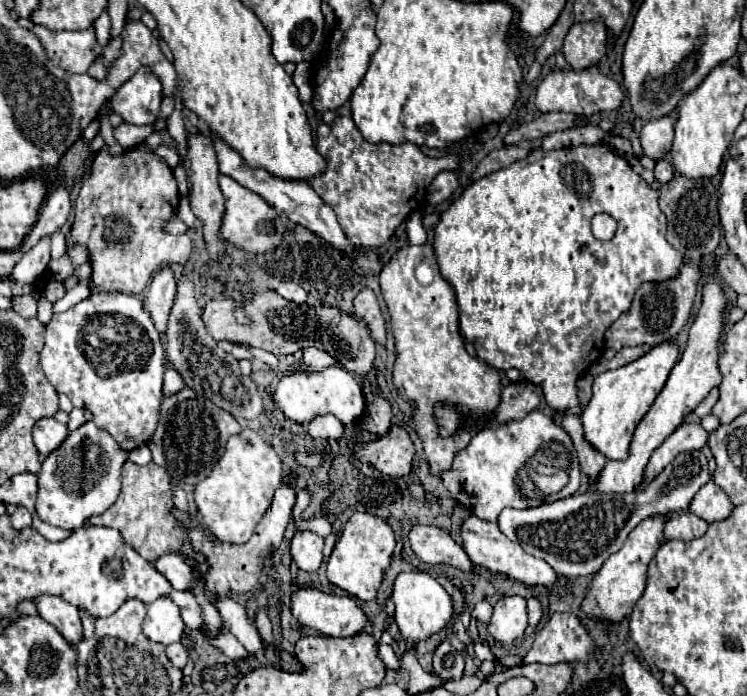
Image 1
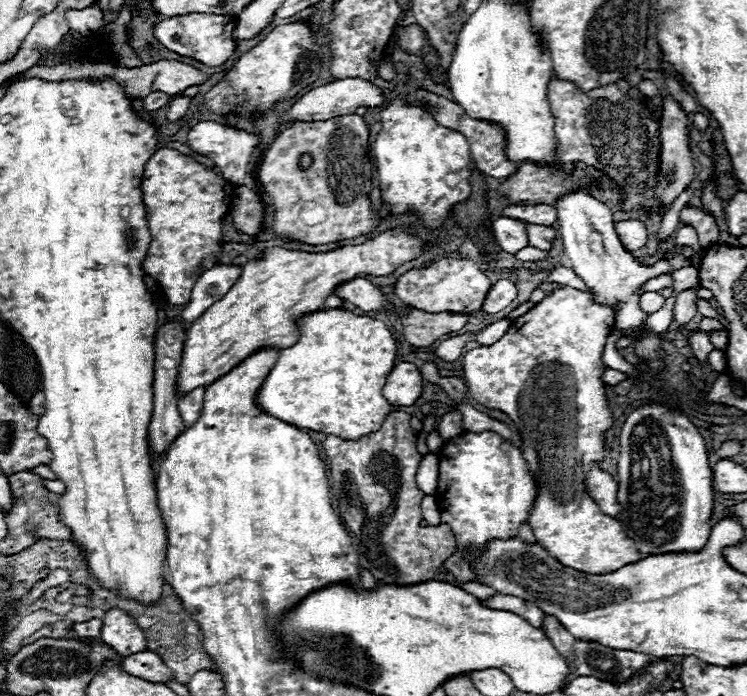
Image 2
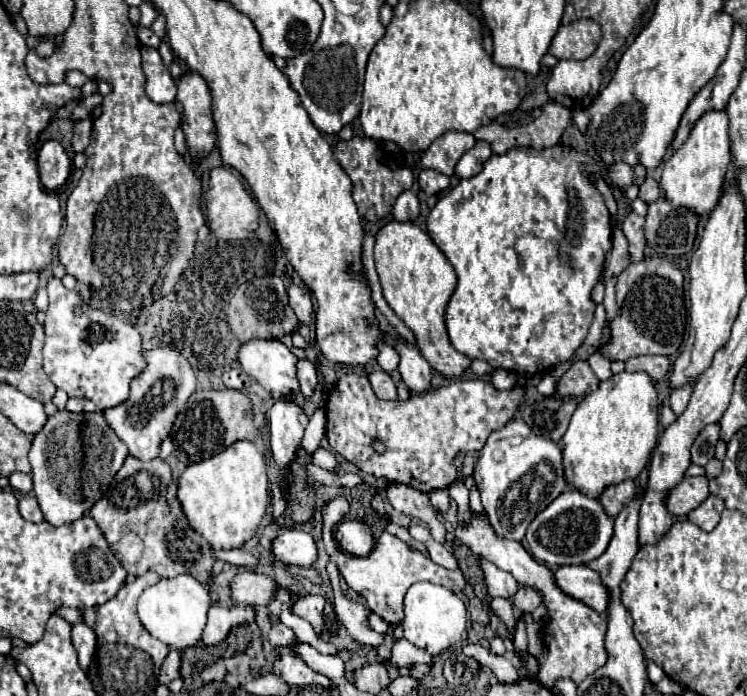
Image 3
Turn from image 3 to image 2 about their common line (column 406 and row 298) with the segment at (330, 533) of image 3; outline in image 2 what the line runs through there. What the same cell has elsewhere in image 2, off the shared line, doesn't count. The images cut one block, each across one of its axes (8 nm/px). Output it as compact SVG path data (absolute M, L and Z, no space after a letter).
M564 286L556 288L524 316L512 320L512 326L498 342L474 348L462 358L464 380L472 398L478 404L506 412L518 426L520 438L526 442L520 448L532 478L538 482L538 496L528 516L536 542L540 542L564 566L588 574L608 574L642 558L634 540L626 536L622 524L616 518L606 516L586 490L586 474L592 464L600 466L604 462L604 434L614 422L612 410L608 408L606 384L602 382L606 370L602 352L612 330L612 308L594 304L588 292Z

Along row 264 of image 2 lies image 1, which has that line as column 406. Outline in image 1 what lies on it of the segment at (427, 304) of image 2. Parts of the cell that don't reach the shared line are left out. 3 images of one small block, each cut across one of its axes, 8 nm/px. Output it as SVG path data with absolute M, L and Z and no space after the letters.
M392 426L382 438L354 444L352 454L360 462L374 466L378 472L390 478L400 478L410 474L416 446L402 426Z

